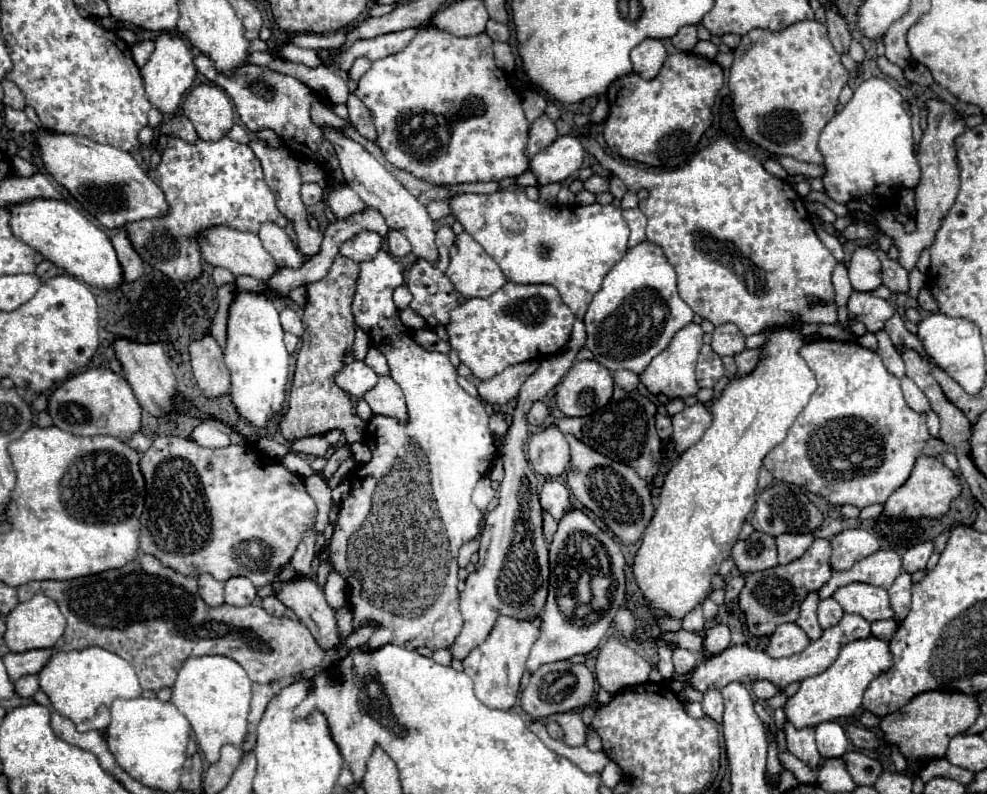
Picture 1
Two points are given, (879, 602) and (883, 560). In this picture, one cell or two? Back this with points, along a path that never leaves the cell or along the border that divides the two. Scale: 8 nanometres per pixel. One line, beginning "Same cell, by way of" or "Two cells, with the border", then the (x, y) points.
Two cells, with the border (832, 597), (840, 587), (845, 587), (850, 585), (850, 583), (867, 583), (888, 590)

